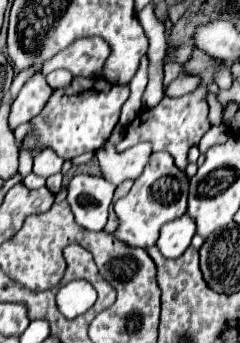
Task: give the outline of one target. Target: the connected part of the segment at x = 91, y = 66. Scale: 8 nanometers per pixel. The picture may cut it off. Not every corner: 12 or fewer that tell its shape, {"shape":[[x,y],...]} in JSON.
{"shape":[[101,38],[75,40],[42,68],[65,68],[75,76],[103,76],[111,54]]}

